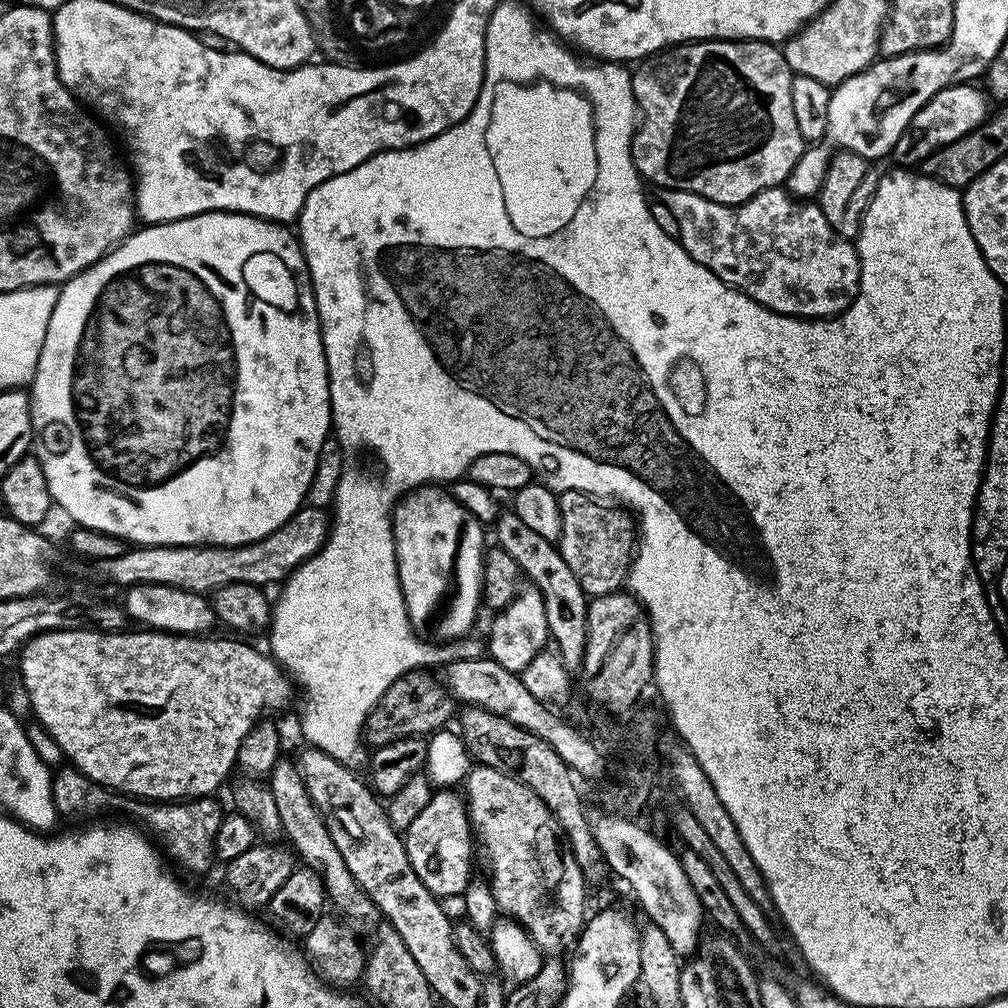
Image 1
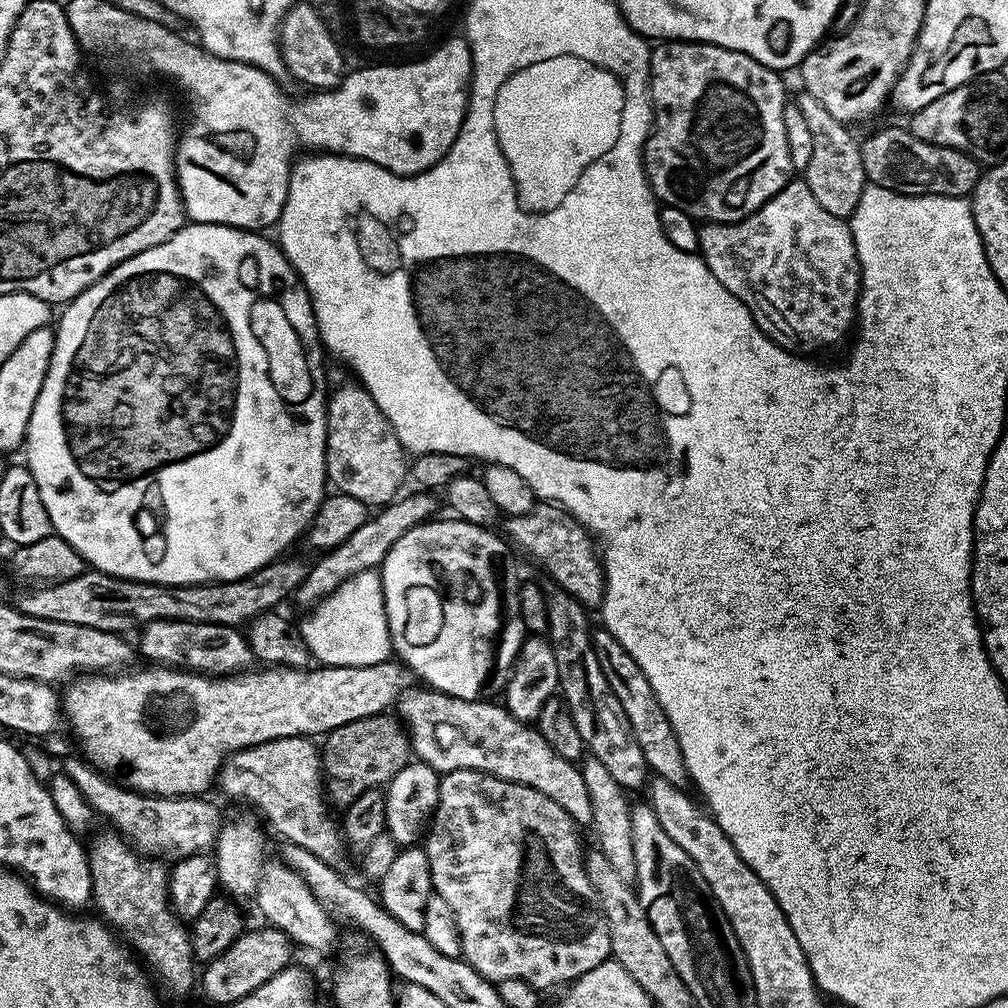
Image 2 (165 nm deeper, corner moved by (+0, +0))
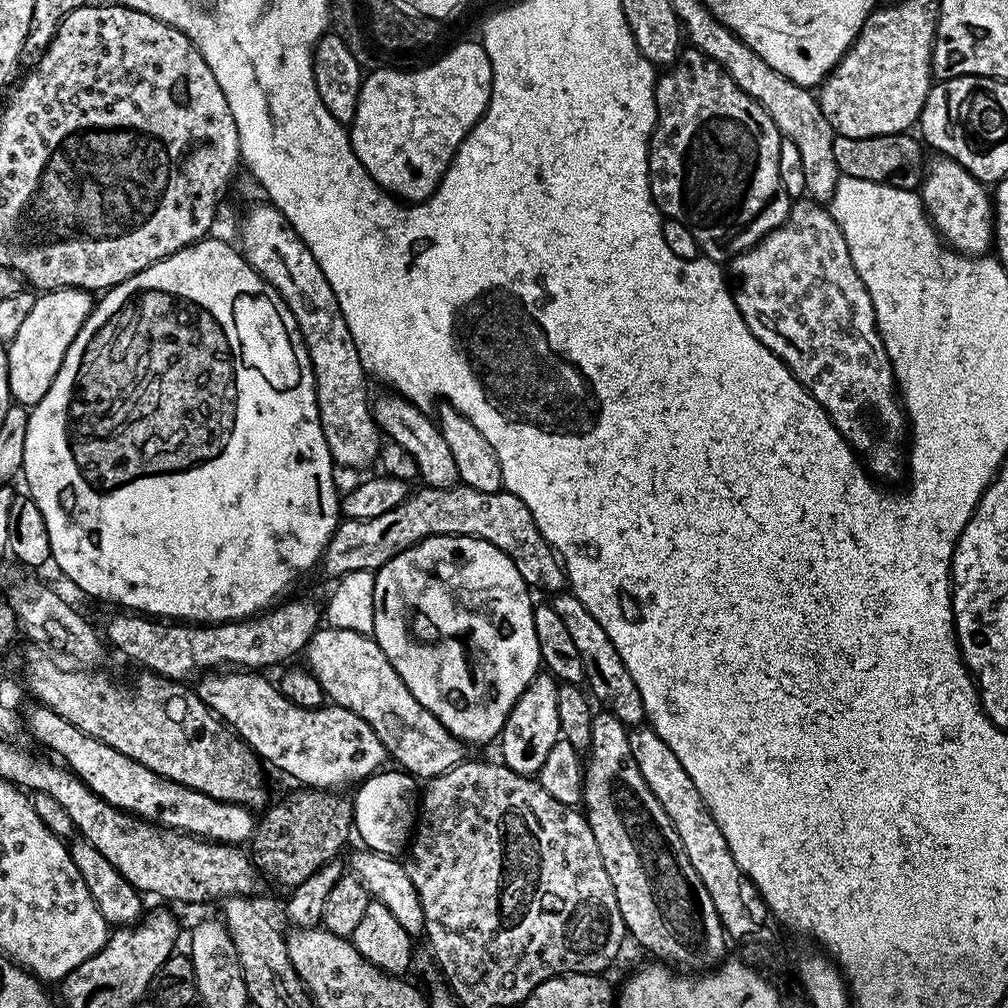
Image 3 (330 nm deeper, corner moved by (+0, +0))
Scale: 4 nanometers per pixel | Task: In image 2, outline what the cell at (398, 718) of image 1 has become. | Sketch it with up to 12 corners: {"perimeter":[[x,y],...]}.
{"perimeter":[[395,715],[346,722],[322,740],[340,806],[383,789],[413,756]]}

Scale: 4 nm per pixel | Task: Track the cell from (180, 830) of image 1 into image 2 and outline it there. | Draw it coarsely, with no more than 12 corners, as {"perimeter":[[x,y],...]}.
{"perimeter":[[119,832],[86,848],[91,903],[158,984],[197,983],[169,869]]}

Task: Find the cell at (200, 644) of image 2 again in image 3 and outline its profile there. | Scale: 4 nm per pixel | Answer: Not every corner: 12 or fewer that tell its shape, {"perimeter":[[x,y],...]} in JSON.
{"perimeter":[[216,670],[194,691],[265,765],[312,790],[385,767],[345,708],[294,706],[267,675]]}

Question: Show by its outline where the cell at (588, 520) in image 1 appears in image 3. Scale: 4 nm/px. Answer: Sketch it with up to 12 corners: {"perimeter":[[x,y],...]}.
{"perimeter":[[420,486],[341,519],[319,571],[372,572],[431,536],[498,546],[527,582],[565,591],[560,557],[507,490]]}

